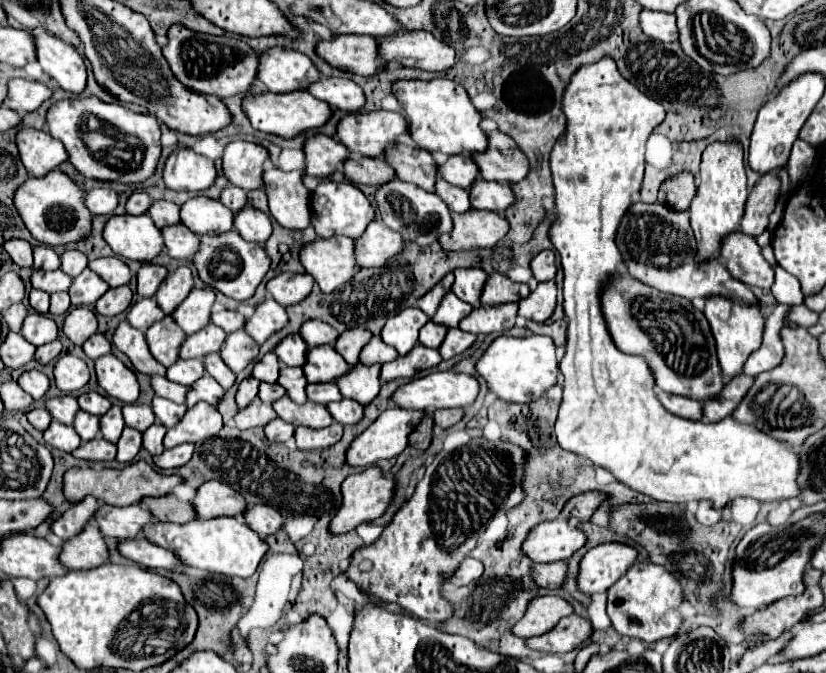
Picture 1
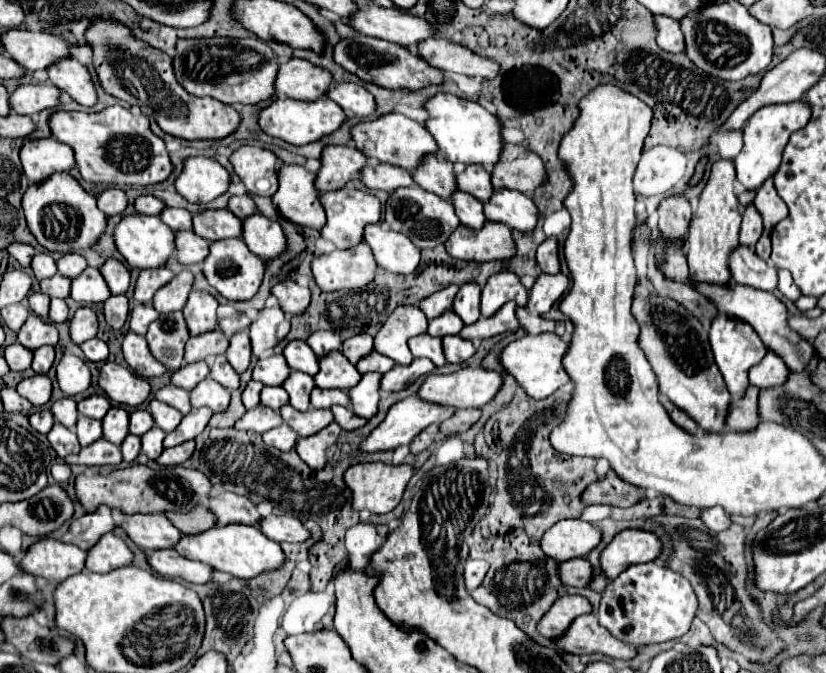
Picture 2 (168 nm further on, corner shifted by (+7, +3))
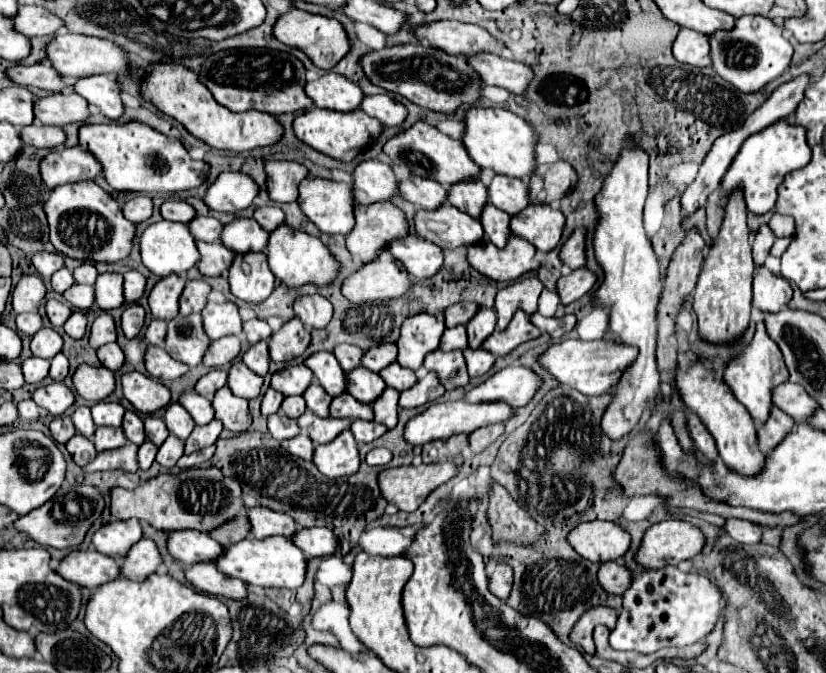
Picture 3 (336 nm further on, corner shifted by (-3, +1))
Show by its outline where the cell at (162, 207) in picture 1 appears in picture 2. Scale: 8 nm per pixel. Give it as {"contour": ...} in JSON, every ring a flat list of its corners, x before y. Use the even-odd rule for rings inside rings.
{"contour":[[166,207,166,211,162,211,160,219,162,219,172,231,190,231,190,229,192,229,192,213,186,211,186,209]]}

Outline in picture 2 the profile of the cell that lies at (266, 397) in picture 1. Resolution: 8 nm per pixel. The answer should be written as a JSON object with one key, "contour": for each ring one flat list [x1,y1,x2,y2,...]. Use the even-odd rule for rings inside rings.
{"contour":[[264,387,260,399,266,407,278,411,282,405,286,405,290,401,290,395,282,387]]}

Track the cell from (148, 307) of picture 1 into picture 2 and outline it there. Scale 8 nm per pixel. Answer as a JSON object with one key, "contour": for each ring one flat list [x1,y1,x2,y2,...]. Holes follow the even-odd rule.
{"contour":[[136,305,130,313,130,331,138,333,138,335,146,335,148,325,158,319,158,311,152,305]]}

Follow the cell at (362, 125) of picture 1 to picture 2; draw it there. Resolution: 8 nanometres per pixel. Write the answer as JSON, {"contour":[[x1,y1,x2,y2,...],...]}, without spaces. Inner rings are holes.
{"contour":[[388,113,382,115,376,121,370,123,358,123,352,129,352,139,356,141,356,147,366,155,366,157,374,157,382,163,390,163,390,165,398,165,406,171,414,171,422,159,426,155,436,155,438,153,438,145,436,141,430,137,428,129,412,119,408,119,406,115,400,113]]}

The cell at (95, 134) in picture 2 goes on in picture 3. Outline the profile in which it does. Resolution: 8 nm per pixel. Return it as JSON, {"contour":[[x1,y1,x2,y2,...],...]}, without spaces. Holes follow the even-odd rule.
{"contour":[[140,121,94,125,84,123,78,129,80,147,90,151,102,165,102,175,116,191,140,191,140,193,176,193,198,187,208,171,204,161,190,159,184,145,158,133]]}

